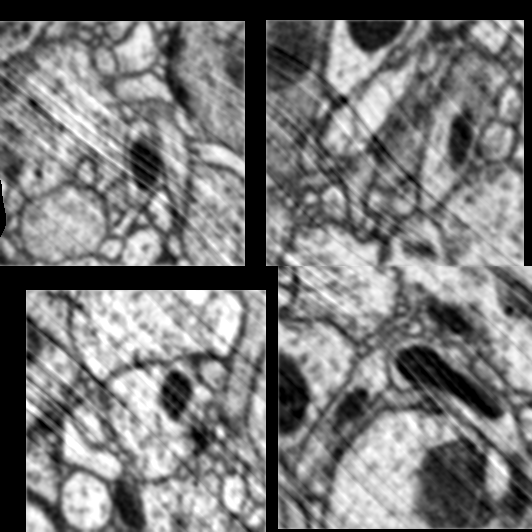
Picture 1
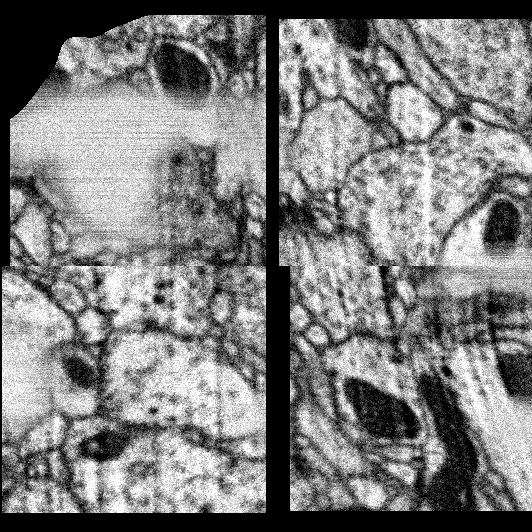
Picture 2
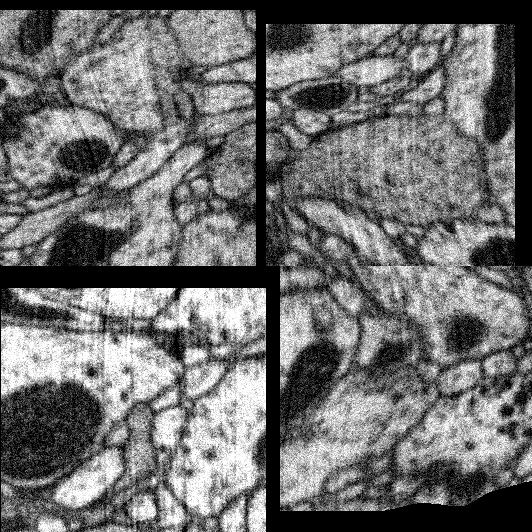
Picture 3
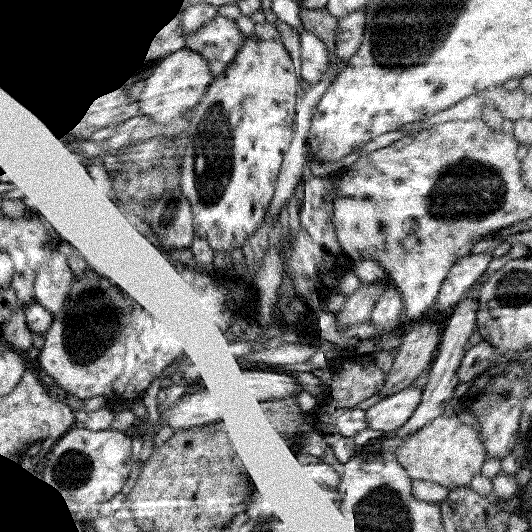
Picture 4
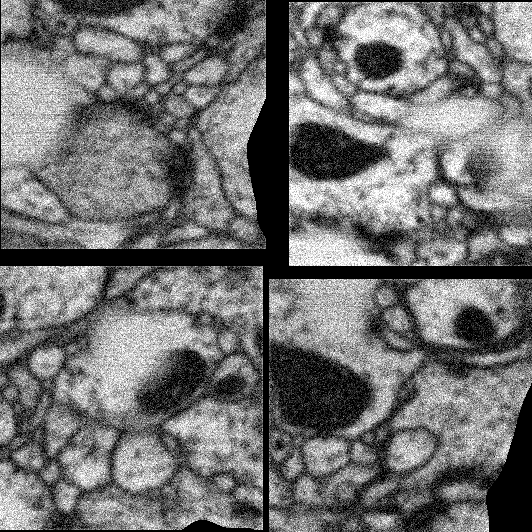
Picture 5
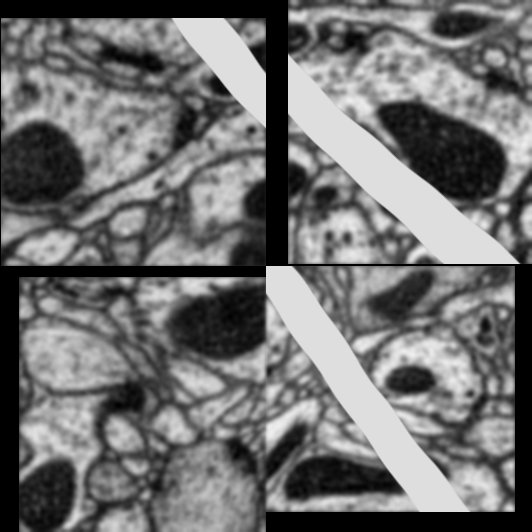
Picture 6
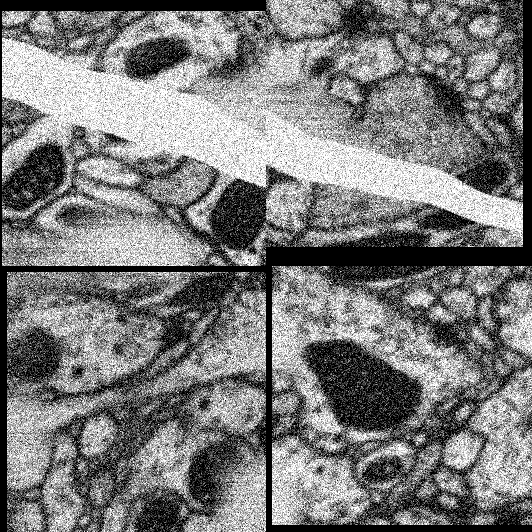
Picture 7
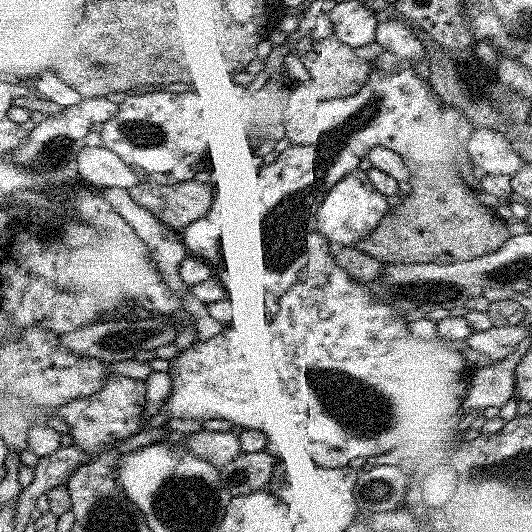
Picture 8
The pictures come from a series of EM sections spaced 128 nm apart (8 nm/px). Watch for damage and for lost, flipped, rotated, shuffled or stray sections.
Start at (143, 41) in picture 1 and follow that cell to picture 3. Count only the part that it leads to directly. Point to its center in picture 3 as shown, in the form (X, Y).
(372, 72)

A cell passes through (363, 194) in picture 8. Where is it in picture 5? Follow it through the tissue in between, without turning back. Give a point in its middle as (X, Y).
(15, 189)

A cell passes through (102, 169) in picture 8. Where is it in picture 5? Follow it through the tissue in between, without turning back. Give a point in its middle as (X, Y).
(389, 109)

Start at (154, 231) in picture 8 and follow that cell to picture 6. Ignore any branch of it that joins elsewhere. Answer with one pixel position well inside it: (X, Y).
(329, 433)

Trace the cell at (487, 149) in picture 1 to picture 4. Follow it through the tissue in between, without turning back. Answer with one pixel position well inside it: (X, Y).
(51, 286)

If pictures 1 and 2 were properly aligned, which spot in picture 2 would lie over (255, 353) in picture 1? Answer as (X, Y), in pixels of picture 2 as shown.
(309, 379)

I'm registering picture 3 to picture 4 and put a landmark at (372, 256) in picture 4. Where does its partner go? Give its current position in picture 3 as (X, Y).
(177, 223)

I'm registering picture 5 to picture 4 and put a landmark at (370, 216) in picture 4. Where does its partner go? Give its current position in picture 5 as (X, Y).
(394, 203)

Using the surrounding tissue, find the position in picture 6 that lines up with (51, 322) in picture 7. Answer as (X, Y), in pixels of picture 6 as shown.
(61, 126)

